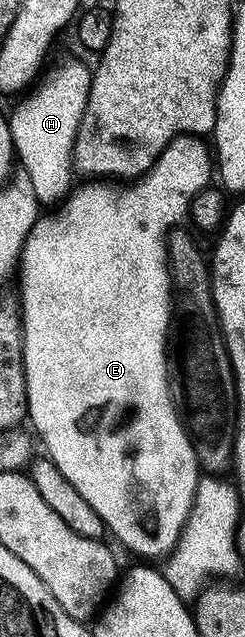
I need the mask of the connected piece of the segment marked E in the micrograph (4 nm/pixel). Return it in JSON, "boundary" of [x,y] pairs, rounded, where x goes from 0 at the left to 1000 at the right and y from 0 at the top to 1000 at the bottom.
{"boundary":[[[747,212],[739,215],[706,215],[686,224],[686,231],[669,234],[657,243],[645,245],[637,256],[616,262],[604,270],[580,273],[576,278],[559,279],[543,287],[514,287],[502,297],[478,297],[478,289],[465,287],[335,287],[335,290],[298,298],[224,327],[224,334],[159,339],[155,347],[131,356],[118,367],[106,370],[106,378],[90,383],[90,396],[82,399],[82,408],[65,418],[65,438],[90,446],[82,452],[82,477],[90,480],[90,537],[98,538],[98,548],[90,556],[98,557],[98,589],[106,590],[106,606],[114,608],[114,639],[122,647],[114,650],[118,666],[139,666],[135,678],[147,681],[151,691],[188,703],[184,716],[212,727],[229,727],[229,733],[245,733],[245,746],[261,746],[261,752],[278,752],[278,758],[294,758],[294,765],[310,765],[310,771],[327,771],[327,777],[343,777],[343,783],[359,783],[359,796],[384,797],[392,808],[408,808],[408,815],[429,821],[445,841],[465,841],[490,854],[514,862],[535,862],[551,868],[551,876],[563,878],[612,878],[596,874],[649,874],[649,878],[673,876],[702,863],[710,856],[727,851],[727,841],[735,834],[751,827],[751,821],[767,815],[776,799],[792,793],[792,779],[800,777],[800,765],[808,763],[808,752],[816,747],[816,738],[808,735],[808,722],[800,721],[800,708],[792,706],[788,695],[776,694],[776,680],[743,669],[743,661],[727,656],[727,648],[710,644],[710,630],[694,625],[694,598],[678,593],[678,521],[702,516],[702,498],[694,504],[694,485],[702,487],[702,443],[694,438],[694,418],[678,407],[678,374],[698,364],[702,356],[722,355],[731,350],[763,345],[776,333],[776,320],[784,312],[816,300],[833,300],[861,289],[857,272],[865,278],[865,234],[853,226],[841,228],[820,214],[808,212]]]}

